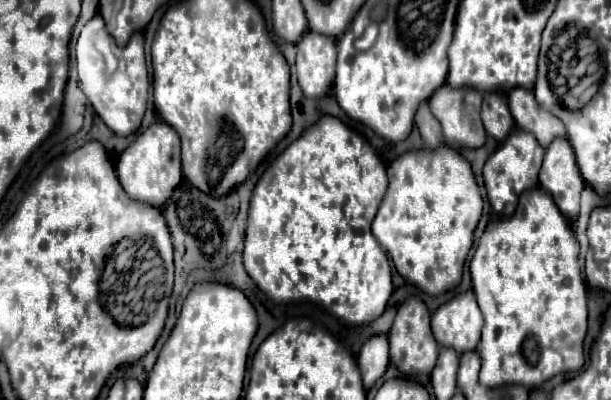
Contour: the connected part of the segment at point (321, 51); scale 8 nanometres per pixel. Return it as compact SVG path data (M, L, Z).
M306 32L296 44L298 84L306 98L322 98L336 76L336 40Z

